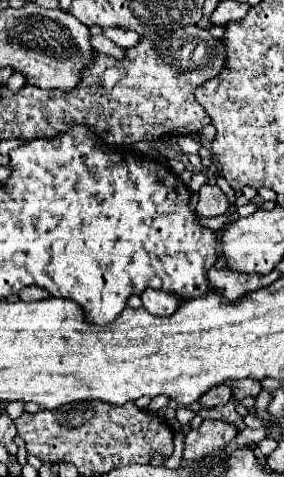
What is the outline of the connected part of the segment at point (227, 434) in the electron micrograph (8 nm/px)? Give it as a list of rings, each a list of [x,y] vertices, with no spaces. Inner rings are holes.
[[[205,419],[199,429],[191,429],[185,435],[183,459],[185,461],[203,459],[211,451],[223,449],[235,435],[237,435],[237,429],[233,429],[233,425],[227,425],[223,421]]]

